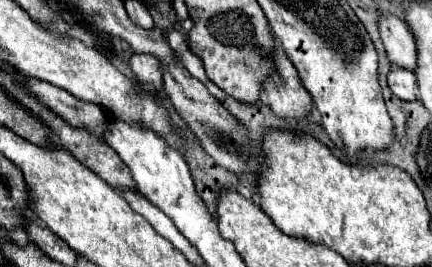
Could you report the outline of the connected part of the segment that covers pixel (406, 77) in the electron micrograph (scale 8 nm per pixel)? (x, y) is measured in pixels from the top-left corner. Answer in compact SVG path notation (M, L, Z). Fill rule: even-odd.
M392 70L388 74L388 86L390 90L404 102L414 102L416 96L416 76L414 72L406 72L406 70Z

